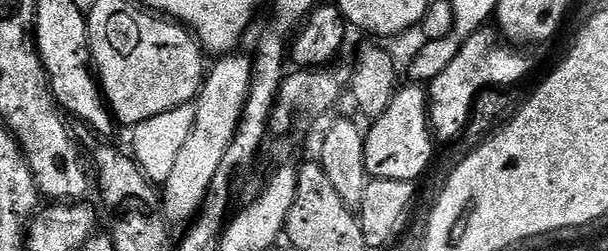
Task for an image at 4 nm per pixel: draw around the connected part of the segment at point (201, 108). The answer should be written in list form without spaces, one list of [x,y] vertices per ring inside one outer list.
[[[226,54],[215,59],[218,61],[214,69],[205,73],[194,109],[194,129],[188,134],[176,163],[172,165],[172,174],[168,174],[160,192],[160,211],[171,225],[185,225],[197,217],[212,186],[212,178],[216,178],[216,170],[220,170],[220,162],[224,162],[224,150],[228,150],[236,134],[248,98],[252,71],[251,57],[238,55]]]

